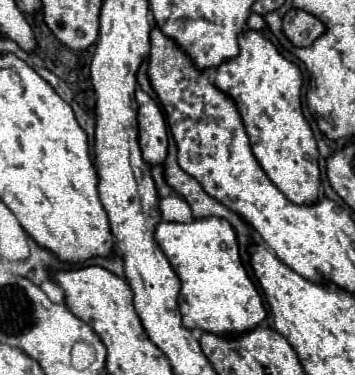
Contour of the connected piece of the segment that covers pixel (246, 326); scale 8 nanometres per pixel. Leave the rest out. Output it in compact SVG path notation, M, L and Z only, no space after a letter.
M219 217L195 219L193 223L161 221L155 239L181 279L179 309L187 329L235 337L255 329L267 317L263 299L241 263L239 243L229 221Z

